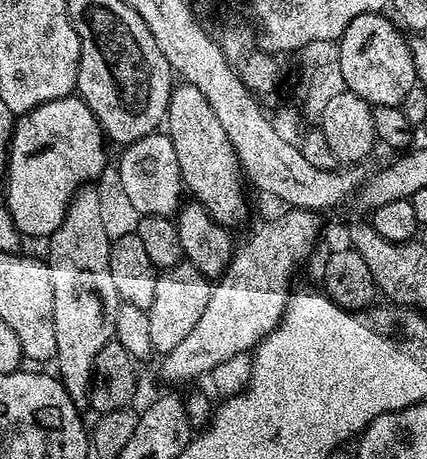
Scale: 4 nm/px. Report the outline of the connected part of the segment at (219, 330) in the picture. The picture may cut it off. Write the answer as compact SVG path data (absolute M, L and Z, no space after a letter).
M288 208L281 216L266 221L241 248L239 245L233 251L228 269L215 281L210 302L206 302L206 310L194 330L174 350L163 353L160 372L170 383L207 377L227 359L251 353L279 326L292 299L292 279L320 236L320 219L307 208Z

